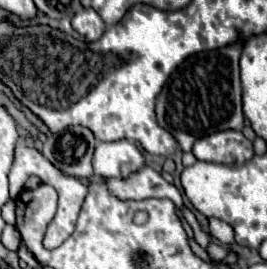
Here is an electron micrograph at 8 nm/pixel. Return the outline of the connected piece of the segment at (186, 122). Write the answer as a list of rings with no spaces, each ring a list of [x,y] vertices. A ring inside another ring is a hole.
[[[242,38],[236,42],[188,56],[166,80],[156,98],[156,122],[174,136],[182,152],[190,152],[192,144],[220,130],[242,130],[242,96],[240,96],[240,60]]]

